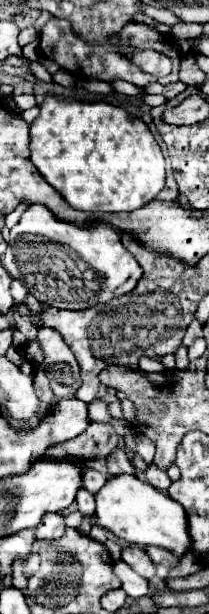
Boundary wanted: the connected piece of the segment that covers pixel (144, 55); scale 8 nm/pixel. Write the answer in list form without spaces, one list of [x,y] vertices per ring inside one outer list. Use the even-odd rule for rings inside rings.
[[[130,48],[126,52],[130,52],[132,62],[136,66],[140,66],[144,72],[154,74],[154,76],[170,74],[172,62],[164,54],[160,54],[160,52],[154,52],[154,50],[130,50]]]

